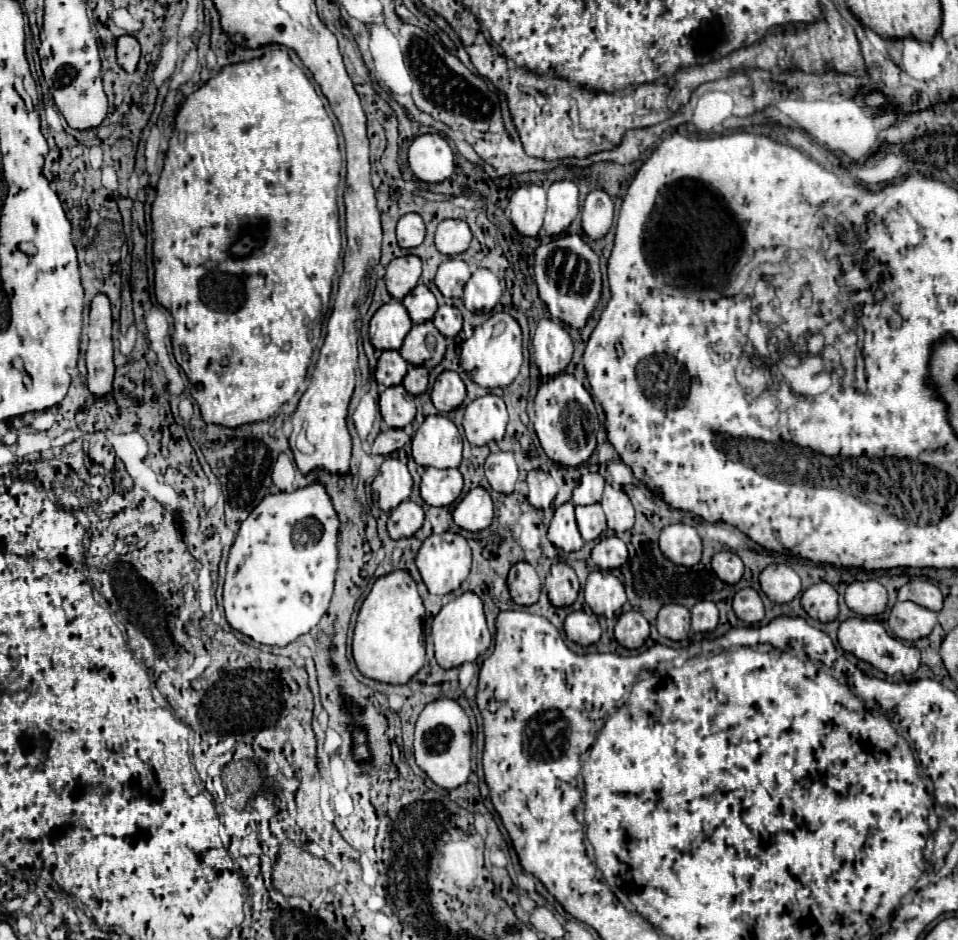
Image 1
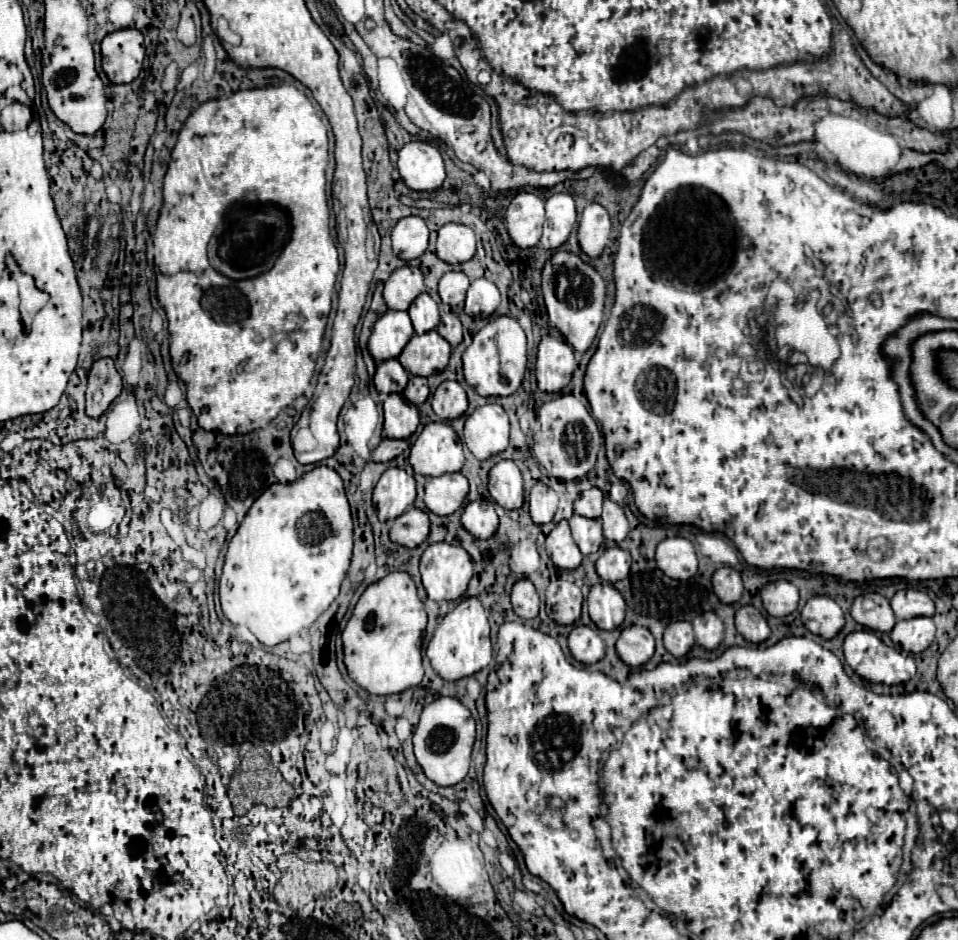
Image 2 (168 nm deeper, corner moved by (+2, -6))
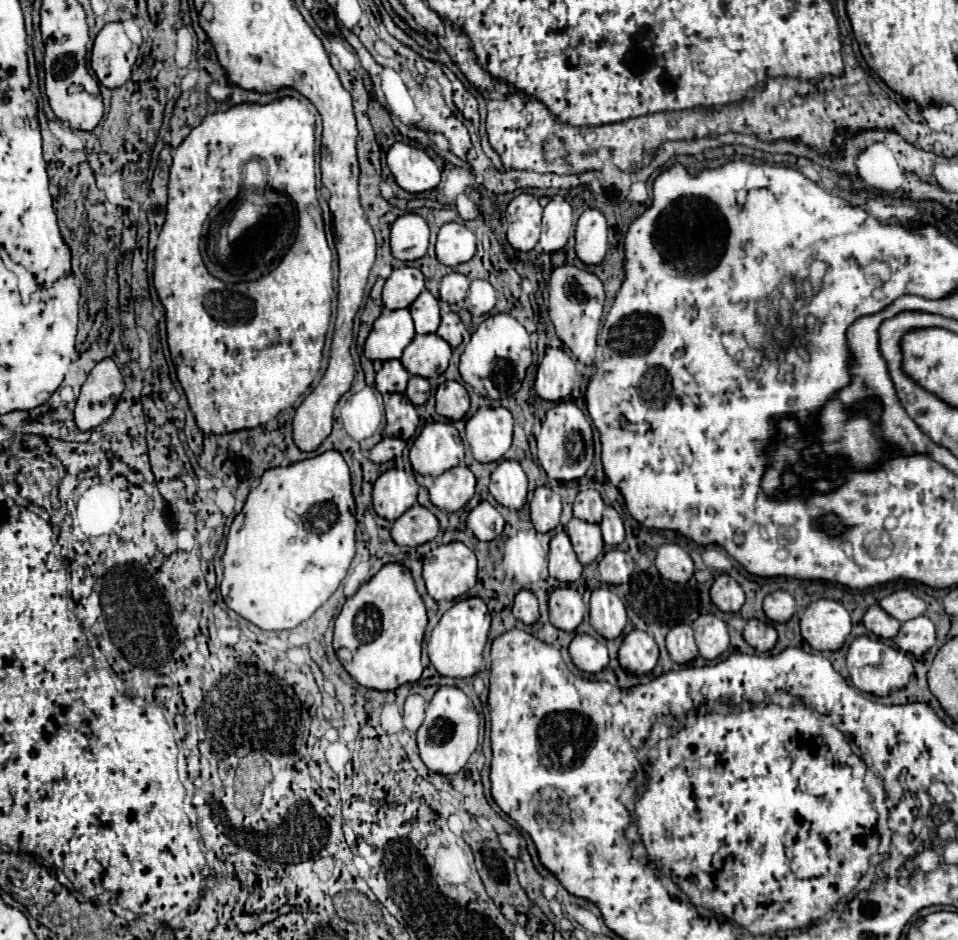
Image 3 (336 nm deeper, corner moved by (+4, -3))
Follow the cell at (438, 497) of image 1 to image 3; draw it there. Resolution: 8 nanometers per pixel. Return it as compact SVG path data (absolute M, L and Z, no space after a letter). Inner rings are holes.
M466 465L452 467L434 479L428 489L430 501L442 511L458 511L462 509L474 495L476 479Z

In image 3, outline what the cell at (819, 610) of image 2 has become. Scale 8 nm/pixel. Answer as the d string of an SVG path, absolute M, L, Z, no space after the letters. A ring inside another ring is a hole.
M818 599L806 607L800 617L802 637L818 651L836 651L850 635L850 615L848 611L832 601Z

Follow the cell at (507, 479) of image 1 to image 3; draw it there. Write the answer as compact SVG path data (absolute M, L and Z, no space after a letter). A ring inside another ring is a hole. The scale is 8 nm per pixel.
M504 459L492 471L490 493L502 507L510 511L522 509L522 505L526 503L526 487L528 487L528 477L518 461Z

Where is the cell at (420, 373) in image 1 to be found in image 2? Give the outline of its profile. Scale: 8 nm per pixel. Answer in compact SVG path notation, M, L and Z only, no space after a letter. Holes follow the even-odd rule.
M410 376L410 384L406 386L406 390L402 392L404 398L416 406L424 404L426 398L428 398L428 384L426 384L426 378L422 376Z

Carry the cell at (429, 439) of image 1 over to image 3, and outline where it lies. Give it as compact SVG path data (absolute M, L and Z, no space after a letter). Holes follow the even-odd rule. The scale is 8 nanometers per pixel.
M428 423L410 447L412 469L438 477L464 461L464 445L452 423Z

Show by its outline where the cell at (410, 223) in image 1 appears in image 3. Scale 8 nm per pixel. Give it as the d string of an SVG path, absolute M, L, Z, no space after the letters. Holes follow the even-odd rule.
M406 213L398 217L392 225L390 235L392 255L400 261L416 261L426 253L428 237L430 231L426 221L416 213Z

